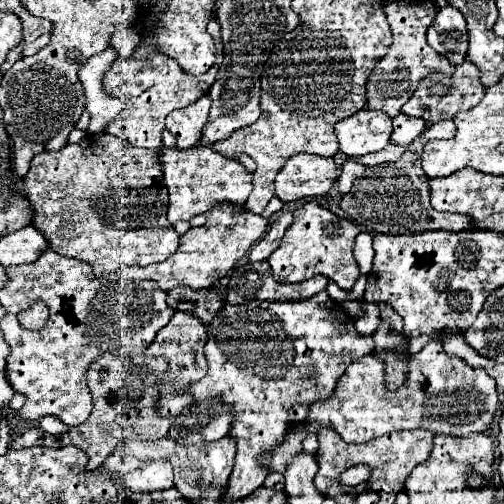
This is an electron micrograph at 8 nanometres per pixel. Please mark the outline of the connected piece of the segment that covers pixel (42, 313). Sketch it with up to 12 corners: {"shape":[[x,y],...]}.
{"shape":[[43,301],[19,311],[25,329],[43,329],[49,309]]}

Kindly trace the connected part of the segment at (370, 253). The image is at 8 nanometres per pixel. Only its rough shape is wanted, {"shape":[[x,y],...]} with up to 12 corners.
{"shape":[[359,233],[355,239],[355,261],[361,273],[371,271],[375,257],[373,235]]}

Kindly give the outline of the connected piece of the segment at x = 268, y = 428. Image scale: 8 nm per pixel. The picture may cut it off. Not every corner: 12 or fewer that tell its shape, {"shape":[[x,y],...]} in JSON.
{"shape":[[327,291],[225,303],[189,391],[235,411],[225,493],[263,485],[287,409],[369,355]]}

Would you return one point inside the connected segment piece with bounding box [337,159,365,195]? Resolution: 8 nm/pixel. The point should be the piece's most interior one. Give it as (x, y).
(351, 169)

